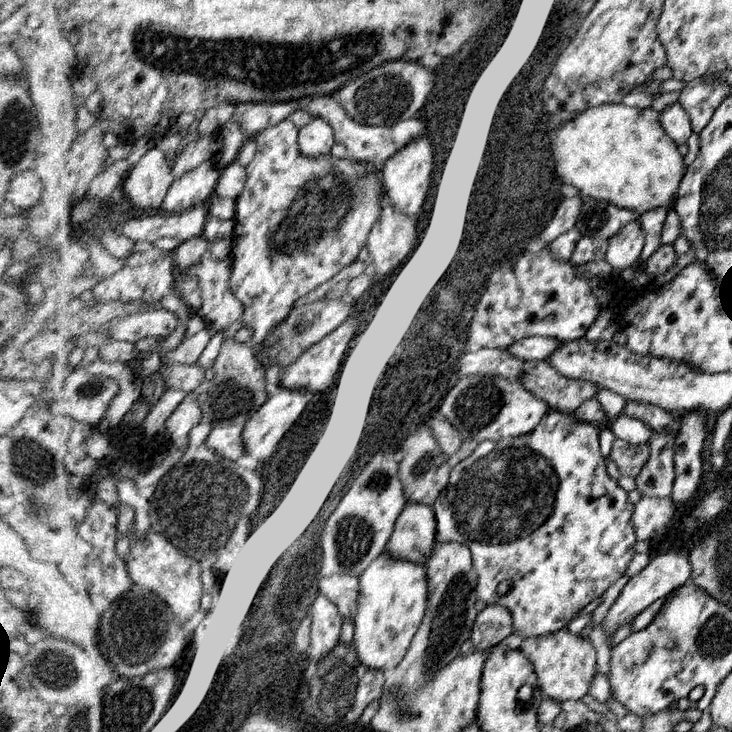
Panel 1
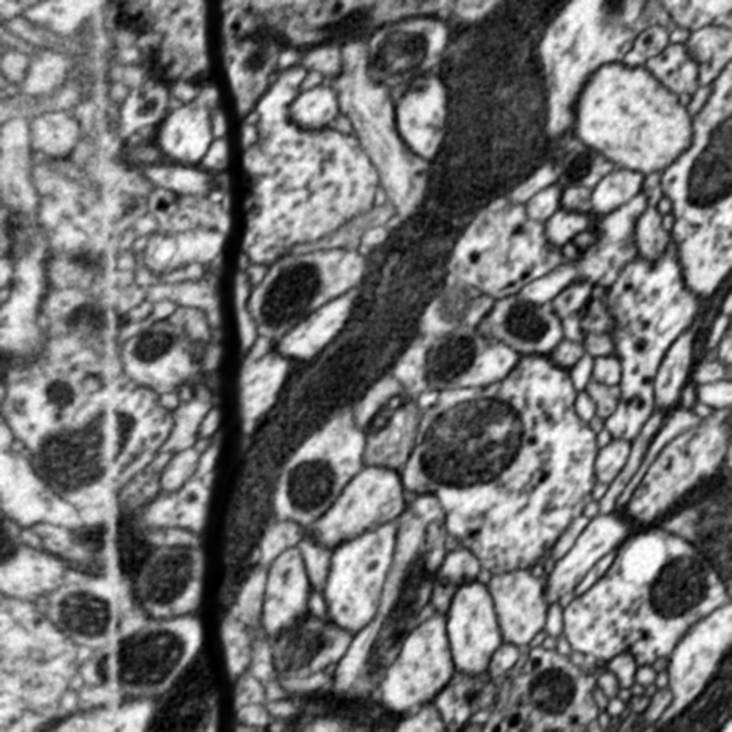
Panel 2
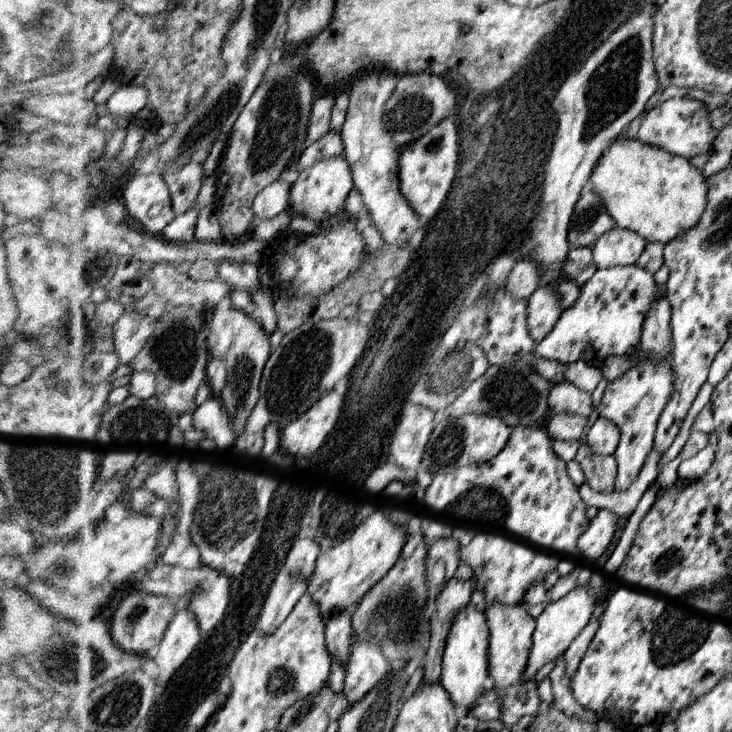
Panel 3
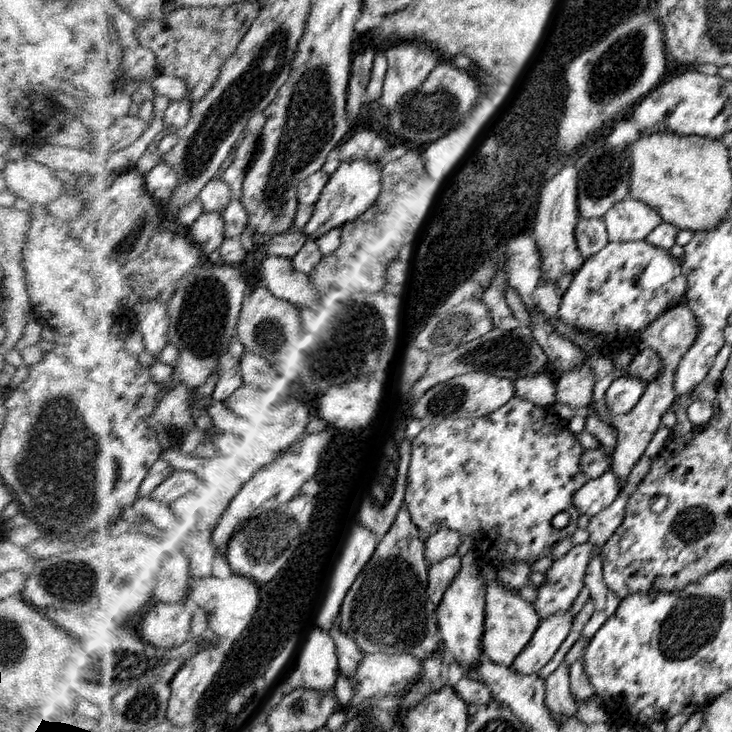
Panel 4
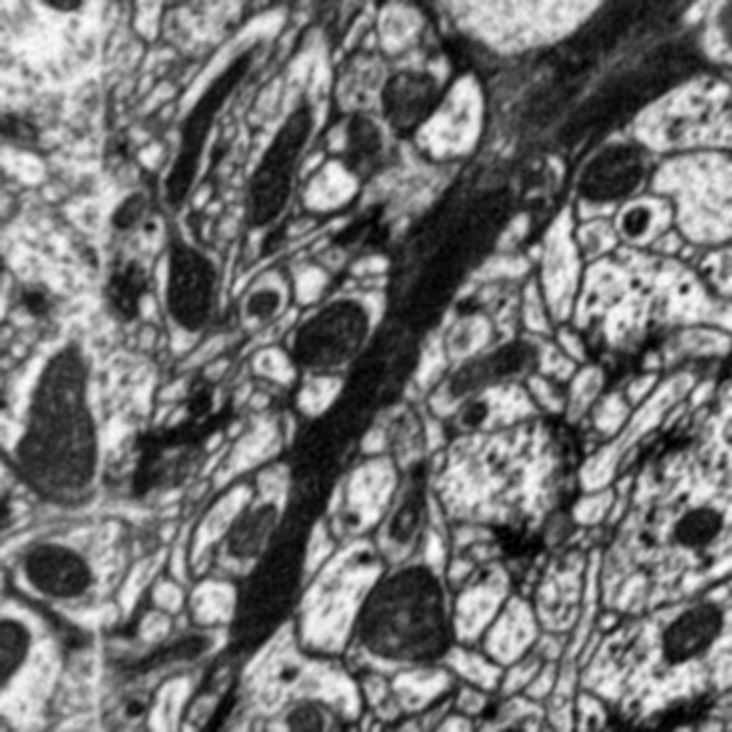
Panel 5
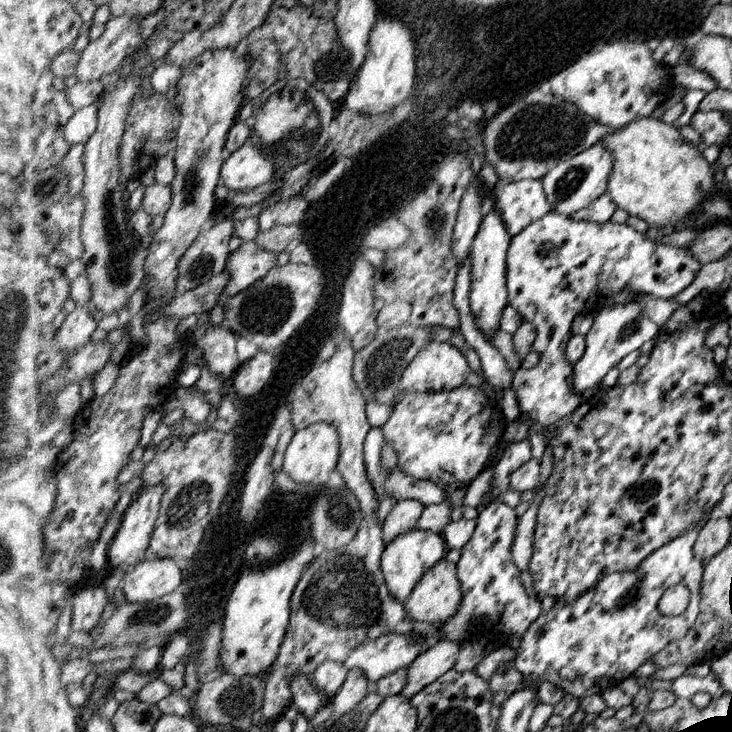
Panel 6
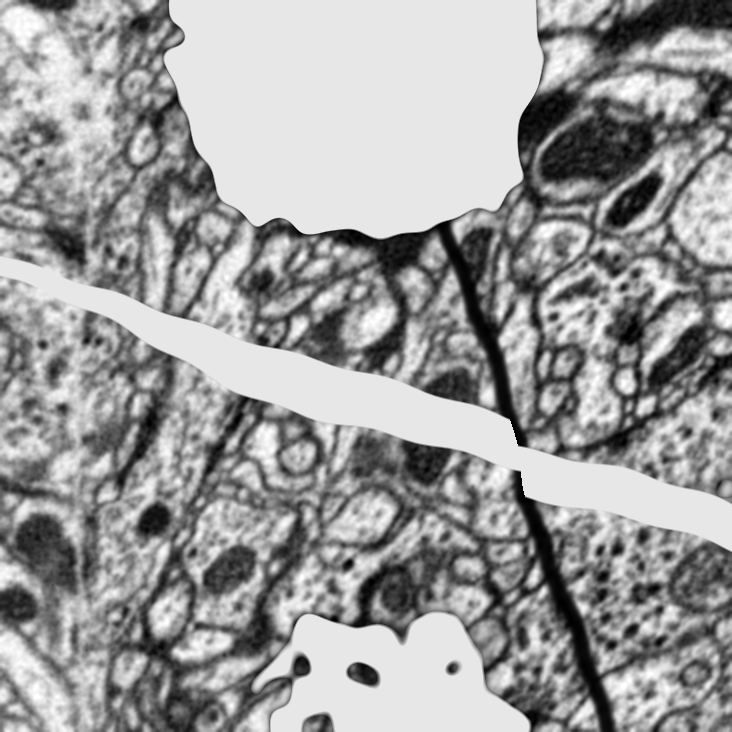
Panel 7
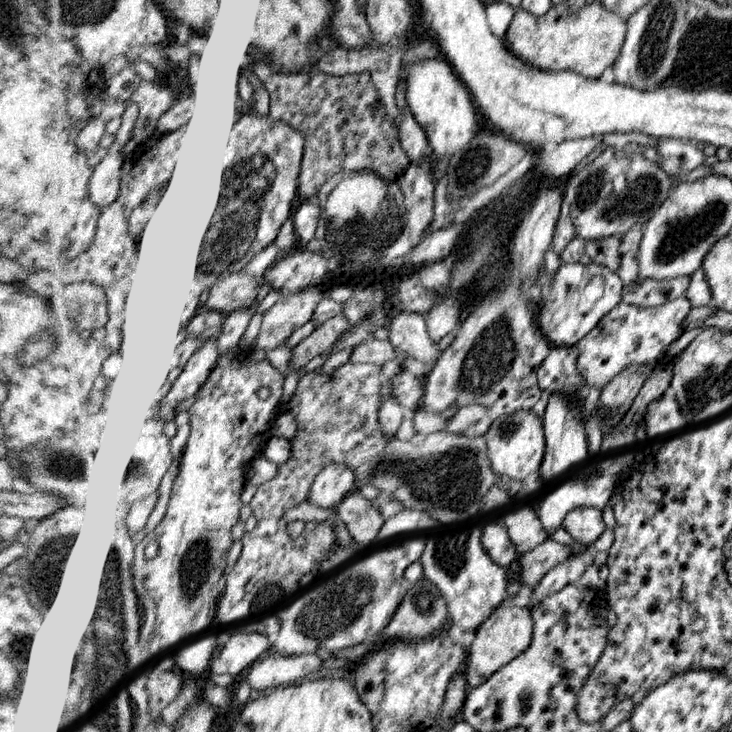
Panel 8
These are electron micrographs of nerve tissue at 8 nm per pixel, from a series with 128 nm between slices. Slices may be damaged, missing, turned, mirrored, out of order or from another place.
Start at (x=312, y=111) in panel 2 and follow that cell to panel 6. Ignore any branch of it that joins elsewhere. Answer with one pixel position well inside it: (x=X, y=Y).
(x=250, y=168)

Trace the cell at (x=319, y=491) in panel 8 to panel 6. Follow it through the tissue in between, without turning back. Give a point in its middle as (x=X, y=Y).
(x=250, y=381)

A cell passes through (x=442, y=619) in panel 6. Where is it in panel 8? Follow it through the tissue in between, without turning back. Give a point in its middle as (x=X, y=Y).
(x=504, y=635)

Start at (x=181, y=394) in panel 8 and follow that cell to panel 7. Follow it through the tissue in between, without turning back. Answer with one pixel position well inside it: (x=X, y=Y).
(x=192, y=271)

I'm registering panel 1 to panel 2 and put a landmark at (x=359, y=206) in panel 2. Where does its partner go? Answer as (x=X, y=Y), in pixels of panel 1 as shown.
(x=348, y=248)

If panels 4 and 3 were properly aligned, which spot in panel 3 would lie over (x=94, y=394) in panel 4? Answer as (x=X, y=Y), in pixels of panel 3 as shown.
(x=66, y=413)

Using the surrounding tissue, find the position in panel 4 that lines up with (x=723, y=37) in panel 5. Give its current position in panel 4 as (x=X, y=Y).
(x=716, y=32)

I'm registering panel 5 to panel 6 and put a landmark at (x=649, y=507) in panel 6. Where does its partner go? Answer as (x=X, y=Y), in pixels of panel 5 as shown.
(x=712, y=543)

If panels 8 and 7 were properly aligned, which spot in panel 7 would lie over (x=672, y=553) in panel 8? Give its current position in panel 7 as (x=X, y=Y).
(x=608, y=573)

